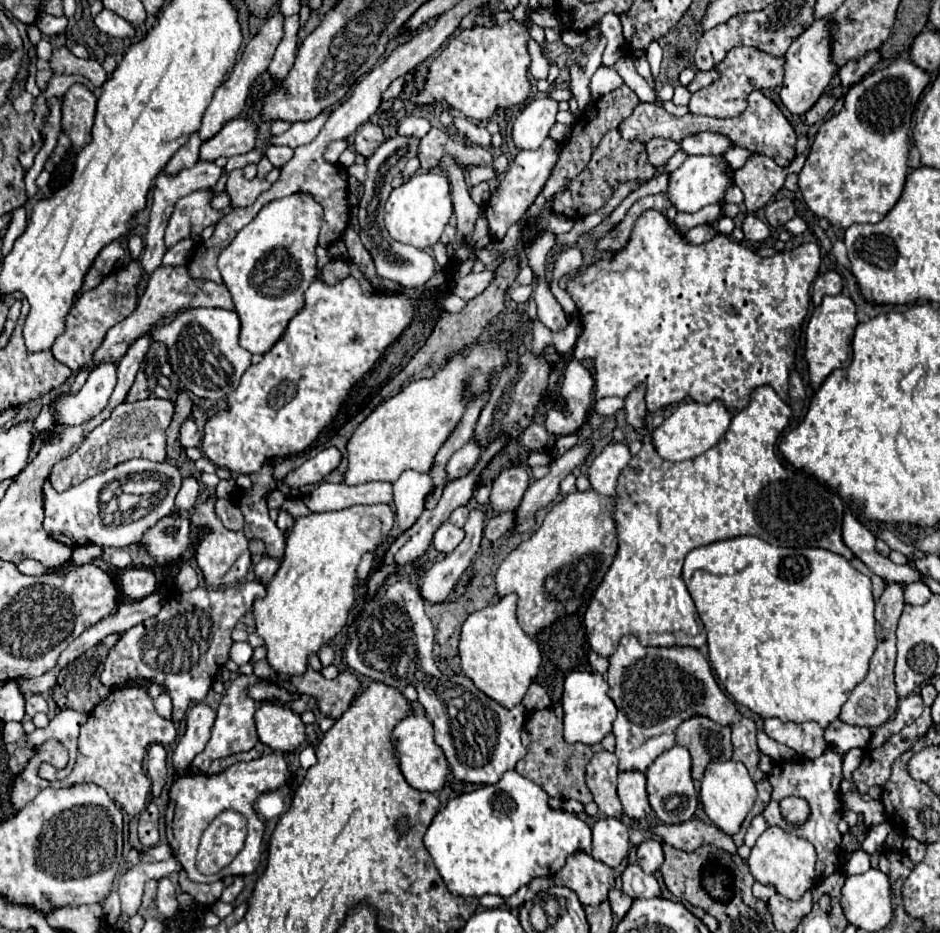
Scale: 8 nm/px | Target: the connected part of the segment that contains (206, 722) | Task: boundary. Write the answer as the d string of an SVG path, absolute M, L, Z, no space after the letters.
M198 703L188 711L186 733L180 737L172 755L172 767L176 775L186 773L194 757L206 747L212 723L214 723L214 711L206 703Z

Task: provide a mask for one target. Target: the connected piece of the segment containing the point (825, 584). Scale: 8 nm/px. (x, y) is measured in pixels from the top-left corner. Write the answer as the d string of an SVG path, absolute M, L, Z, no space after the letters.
M734 537L726 541L716 541L704 547L698 547L686 555L686 563L682 569L682 579L696 603L696 609L700 613L700 619L708 631L708 651L710 651L710 663L718 675L720 685L734 697L736 703L746 705L750 711L758 713L760 717L776 717L780 721L792 721L792 723L804 723L804 721L816 721L822 729L830 725L840 715L842 705L848 701L854 687L866 677L868 673L868 661L874 655L876 649L876 621L874 621L874 599L872 599L872 585L866 575L856 571L848 559L844 559L838 553L832 553L828 549L820 547L798 547L798 549L786 549L776 547L760 537Z

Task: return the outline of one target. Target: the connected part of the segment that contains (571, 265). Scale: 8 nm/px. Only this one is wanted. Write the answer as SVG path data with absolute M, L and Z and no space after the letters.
M566 247L564 251L560 251L560 257L554 263L552 275L556 281L560 281L562 277L576 275L580 267L582 267L582 253L576 247Z

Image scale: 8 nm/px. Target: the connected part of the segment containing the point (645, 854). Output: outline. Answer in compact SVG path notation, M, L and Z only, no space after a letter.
M648 839L644 841L638 851L638 863L642 867L644 873L654 873L660 869L660 865L664 863L664 853L662 853L662 843L656 839Z

